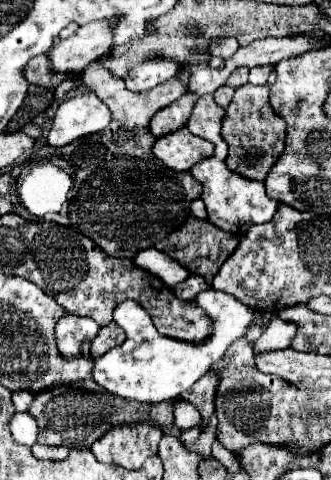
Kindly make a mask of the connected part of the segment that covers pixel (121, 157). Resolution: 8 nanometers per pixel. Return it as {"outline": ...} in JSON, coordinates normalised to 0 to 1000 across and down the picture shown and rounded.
{"outline":[[[281,129],[263,150],[257,150],[257,175],[269,183],[287,188],[287,196],[329,221],[329,229],[341,233],[341,250],[335,258],[293,275],[275,279],[263,288],[227,292],[190,308],[160,308],[148,300],[130,300],[124,308],[106,313],[100,333],[106,338],[154,338],[178,350],[190,350],[190,358],[215,371],[221,388],[208,392],[208,408],[202,408],[202,429],[184,433],[184,442],[166,450],[166,463],[184,471],[208,471],[257,492],[269,492],[323,533],[353,533],[353,538],[402,538],[414,525],[468,513],[474,504],[486,504],[492,496],[505,496],[505,488],[529,483],[577,446],[571,429],[583,421],[583,413],[607,408],[607,383],[589,375],[571,358],[529,358],[505,346],[492,346],[486,333],[474,333],[456,317],[462,308],[462,292],[468,283],[450,275],[450,254],[456,246],[492,229],[498,221],[511,221],[517,213],[529,213],[547,192],[559,192],[559,179],[541,171],[535,158],[523,158],[517,167],[505,167],[498,175],[444,188],[444,192],[396,192],[384,188],[378,171],[366,163],[335,158],[317,142],[305,142],[293,129]]]}

